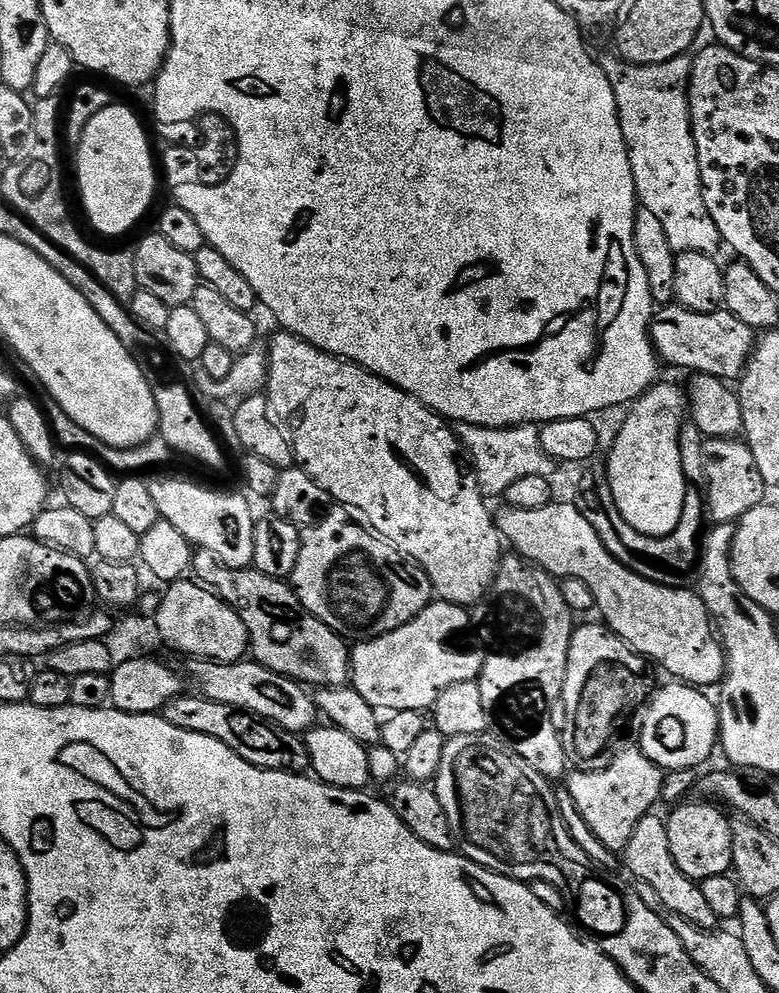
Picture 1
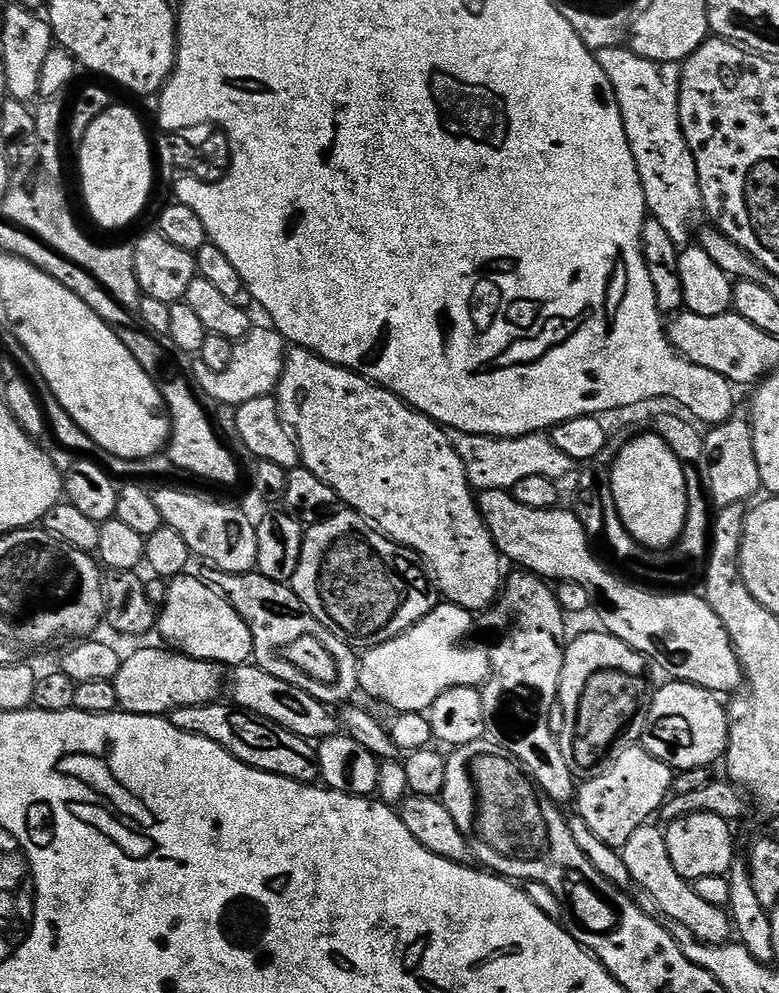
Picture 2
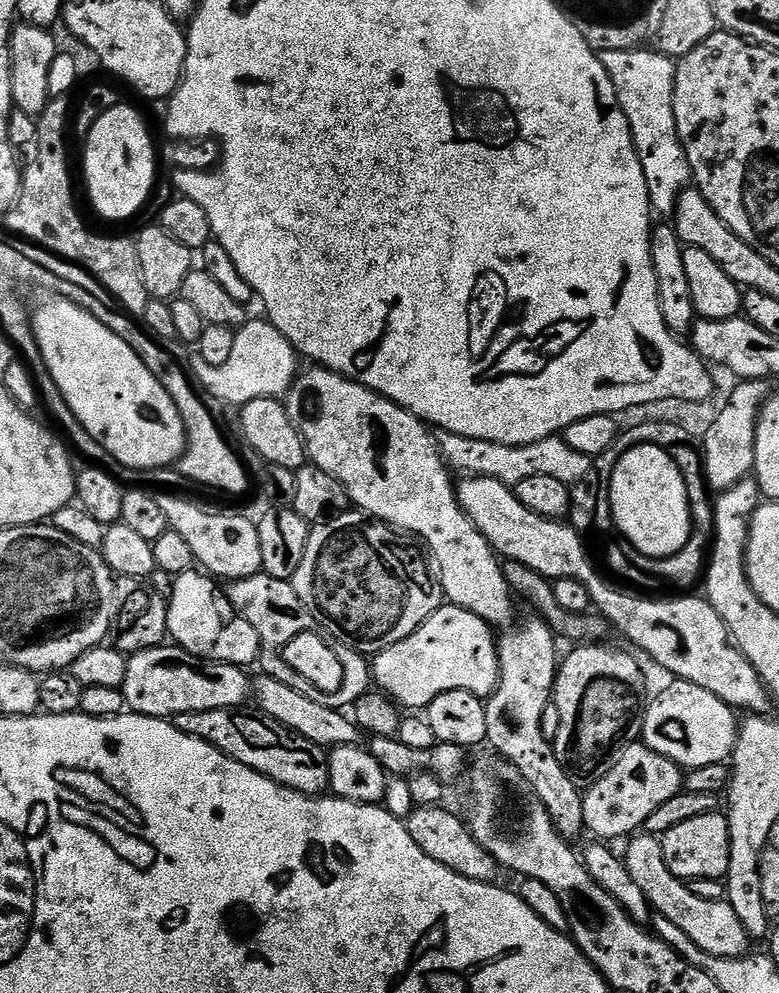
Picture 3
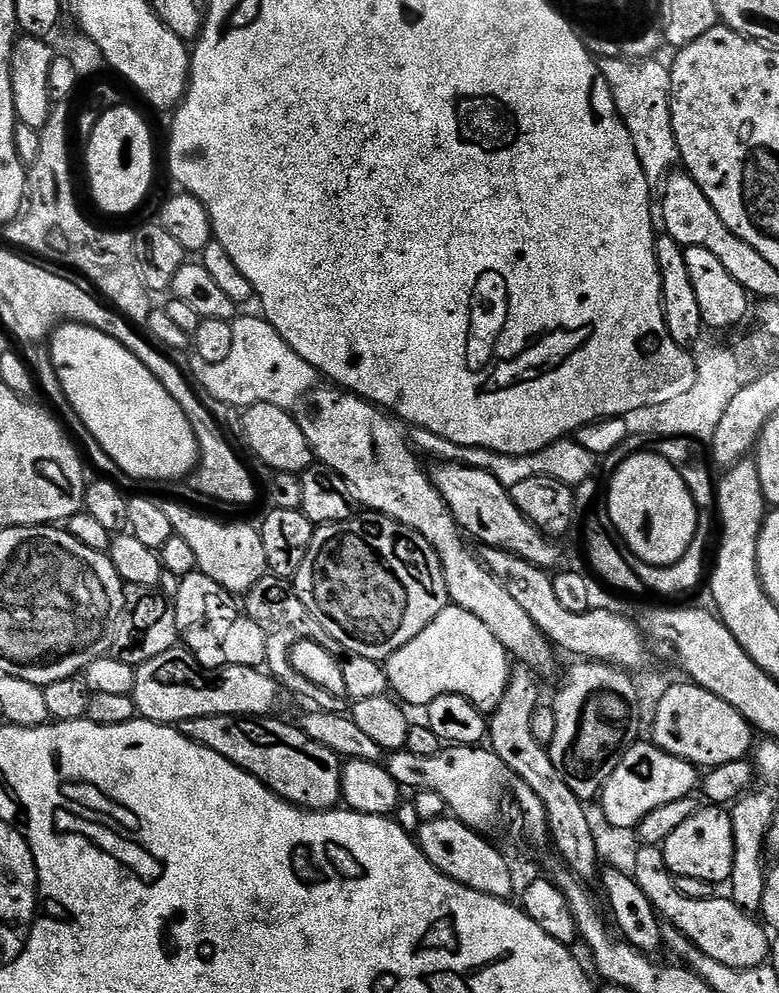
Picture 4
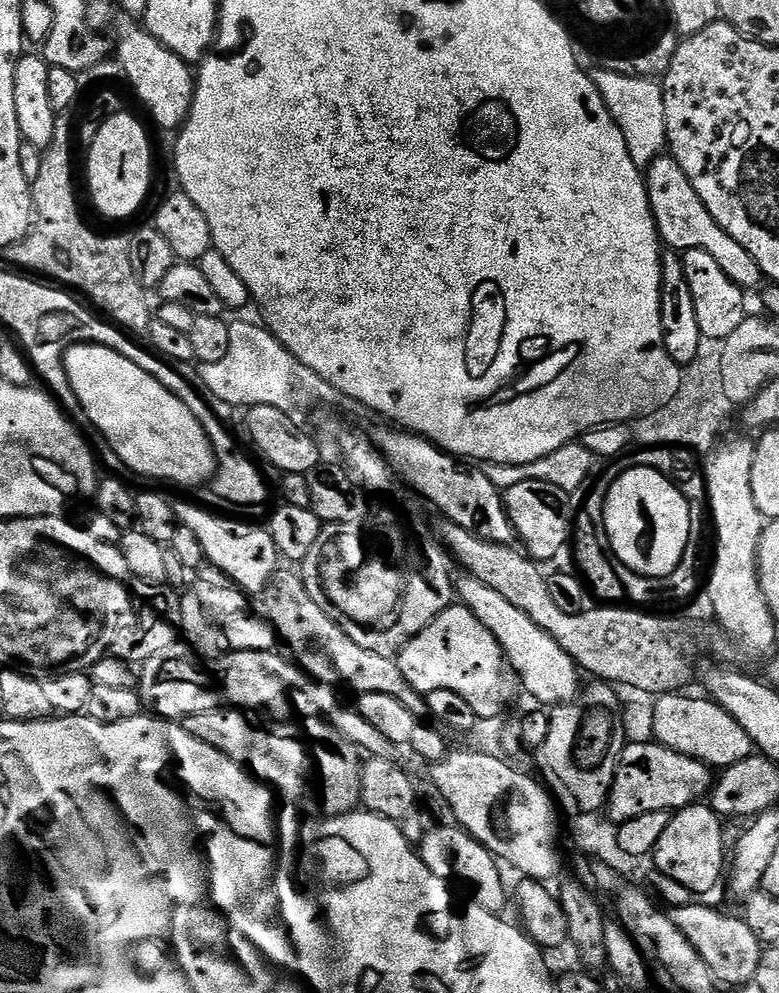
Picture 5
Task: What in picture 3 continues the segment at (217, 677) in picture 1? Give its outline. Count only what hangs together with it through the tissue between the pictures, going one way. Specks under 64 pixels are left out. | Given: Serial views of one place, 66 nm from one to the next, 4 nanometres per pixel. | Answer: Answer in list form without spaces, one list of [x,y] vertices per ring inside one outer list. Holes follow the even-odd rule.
[[[261,675],[261,680],[255,681],[254,700],[257,700],[259,711],[264,715],[274,718],[282,726],[286,726],[292,732],[296,732],[302,738],[317,744],[319,748],[331,750],[340,747],[341,744],[361,743],[362,732],[351,719],[343,716],[339,707],[331,708],[318,702],[315,696],[307,696],[283,685],[280,679]]]

